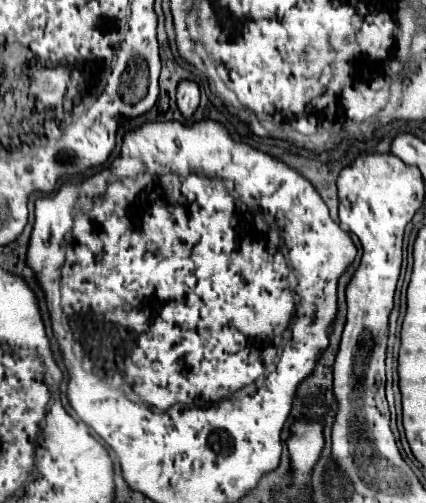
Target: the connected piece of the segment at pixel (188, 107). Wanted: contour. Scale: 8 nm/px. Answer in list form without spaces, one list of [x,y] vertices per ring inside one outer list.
[[[182,80],[178,84],[176,98],[178,98],[178,108],[184,114],[184,118],[190,118],[192,112],[196,110],[196,106],[198,106],[198,102],[200,102],[200,88],[198,88],[198,84],[192,82],[192,80]]]

